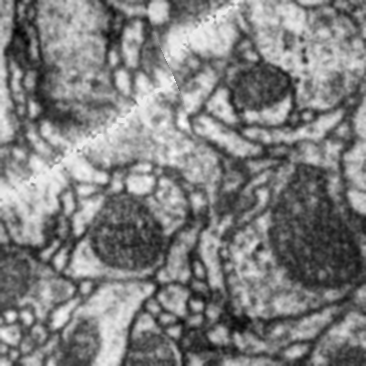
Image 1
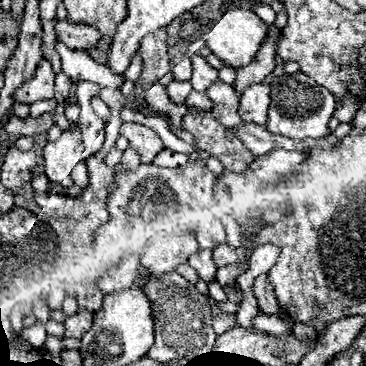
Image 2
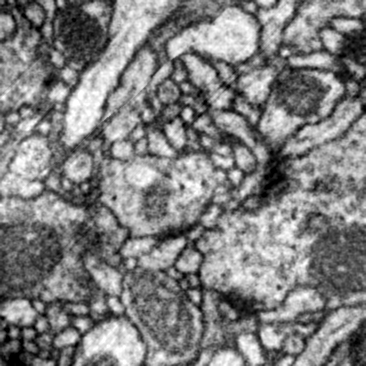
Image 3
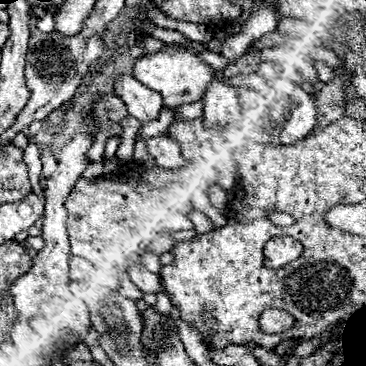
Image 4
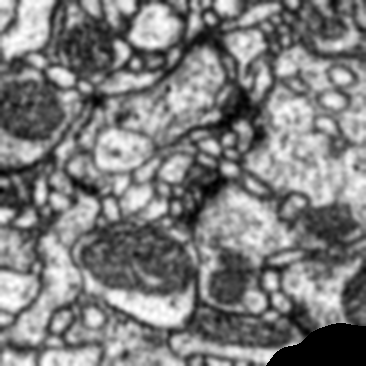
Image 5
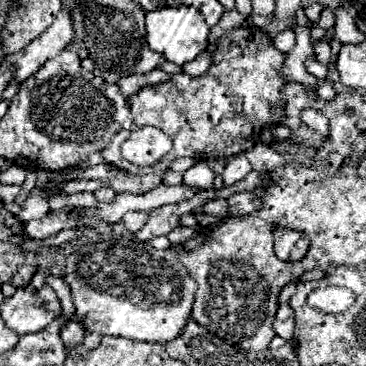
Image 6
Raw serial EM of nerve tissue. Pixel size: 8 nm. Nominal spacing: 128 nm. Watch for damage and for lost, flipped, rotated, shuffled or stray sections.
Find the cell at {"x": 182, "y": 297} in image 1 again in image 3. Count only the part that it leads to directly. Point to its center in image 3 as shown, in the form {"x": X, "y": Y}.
{"x": 188, "y": 263}

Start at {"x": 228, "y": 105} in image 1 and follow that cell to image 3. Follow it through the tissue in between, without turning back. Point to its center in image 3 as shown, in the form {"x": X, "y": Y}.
{"x": 256, "y": 85}

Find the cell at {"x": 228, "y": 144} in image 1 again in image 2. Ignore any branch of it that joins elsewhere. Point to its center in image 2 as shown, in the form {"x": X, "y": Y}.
{"x": 225, "y": 100}

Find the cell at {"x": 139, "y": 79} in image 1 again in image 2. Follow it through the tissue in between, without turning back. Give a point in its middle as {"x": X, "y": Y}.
{"x": 203, "y": 75}

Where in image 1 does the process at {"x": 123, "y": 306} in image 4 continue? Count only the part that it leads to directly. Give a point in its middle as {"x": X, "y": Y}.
{"x": 155, "y": 360}

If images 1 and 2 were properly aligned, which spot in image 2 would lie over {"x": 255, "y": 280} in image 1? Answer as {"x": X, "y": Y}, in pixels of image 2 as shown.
{"x": 299, "y": 281}

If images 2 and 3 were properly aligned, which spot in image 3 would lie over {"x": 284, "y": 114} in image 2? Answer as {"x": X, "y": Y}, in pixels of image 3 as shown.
{"x": 284, "y": 107}

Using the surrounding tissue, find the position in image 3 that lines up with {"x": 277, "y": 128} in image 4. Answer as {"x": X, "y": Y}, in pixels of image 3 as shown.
{"x": 316, "y": 105}

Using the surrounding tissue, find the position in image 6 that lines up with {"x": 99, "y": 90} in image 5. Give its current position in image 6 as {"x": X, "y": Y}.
{"x": 132, "y": 91}

